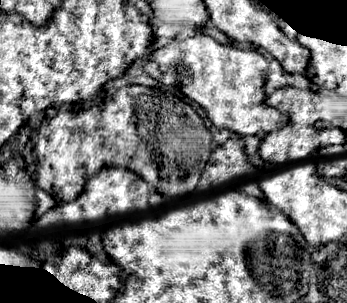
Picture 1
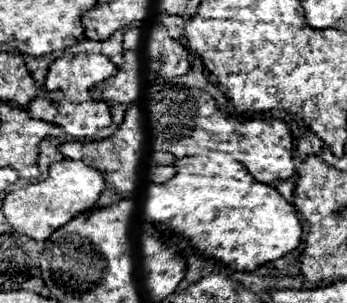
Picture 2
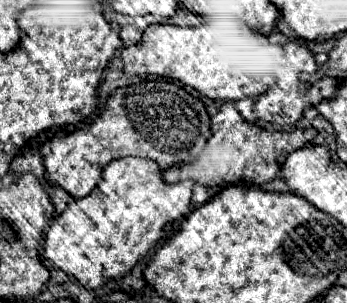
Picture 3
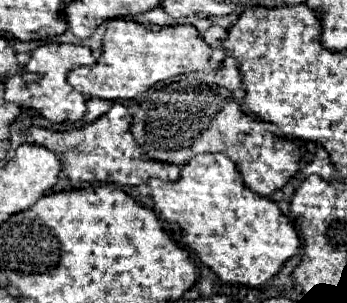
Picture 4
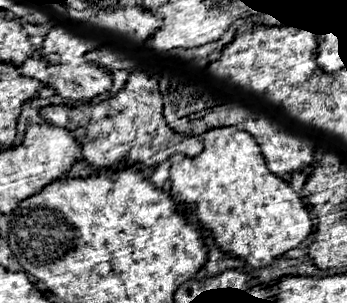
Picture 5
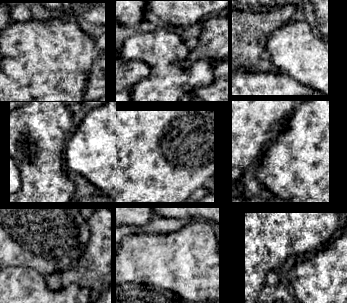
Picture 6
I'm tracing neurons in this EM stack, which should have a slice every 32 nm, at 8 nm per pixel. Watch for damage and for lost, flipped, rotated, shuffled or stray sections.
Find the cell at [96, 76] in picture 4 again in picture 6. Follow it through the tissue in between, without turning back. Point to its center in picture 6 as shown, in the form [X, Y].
[187, 261]

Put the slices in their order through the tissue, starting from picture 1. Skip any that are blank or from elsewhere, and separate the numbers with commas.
1, 2, 5, 3, 6, 4

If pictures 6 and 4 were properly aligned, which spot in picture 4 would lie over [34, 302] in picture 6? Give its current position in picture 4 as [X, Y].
[196, 192]

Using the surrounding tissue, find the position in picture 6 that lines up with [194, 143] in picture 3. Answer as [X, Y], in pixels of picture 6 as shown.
[72, 248]

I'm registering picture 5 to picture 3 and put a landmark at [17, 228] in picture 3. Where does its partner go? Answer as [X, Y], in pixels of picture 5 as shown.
[337, 206]

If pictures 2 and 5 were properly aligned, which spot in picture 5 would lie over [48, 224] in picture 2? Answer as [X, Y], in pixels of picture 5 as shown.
[17, 195]

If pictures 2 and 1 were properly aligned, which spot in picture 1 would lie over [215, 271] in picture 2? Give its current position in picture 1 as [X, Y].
[76, 245]

